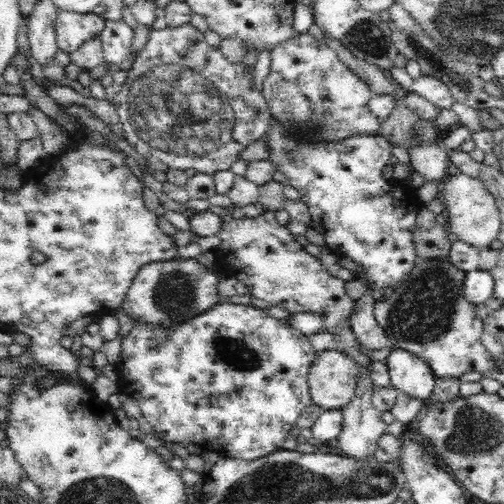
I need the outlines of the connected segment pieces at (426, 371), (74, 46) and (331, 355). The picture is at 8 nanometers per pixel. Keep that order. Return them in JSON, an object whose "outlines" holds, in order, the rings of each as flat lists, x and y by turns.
{"outlines":[[[393,347,384,362,389,370,392,387,399,393,426,402,433,399,437,378,425,360,407,350]],[[62,9,56,11,56,40,60,50,76,52,84,41,92,40,104,30,106,20,96,13,78,13]],[[338,349,317,352,307,376,312,402,323,410,341,409,356,395,360,367]]]}

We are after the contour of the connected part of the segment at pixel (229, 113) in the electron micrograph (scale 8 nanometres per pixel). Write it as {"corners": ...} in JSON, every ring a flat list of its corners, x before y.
{"corners":[[188,22,180,28,166,27,164,29,151,29,148,35,148,41,143,49,136,54,133,64,127,71,127,78,123,85,116,91,116,111,118,112,121,124,124,128,124,137,139,152,140,158,151,158,160,160,160,164,166,164,169,168,185,171,194,169,197,173,214,175,222,170,231,170,232,164,239,160,239,155,248,145,263,139,269,131,272,120,269,106,265,102,263,94,253,88,253,69,246,69,242,62,230,62,224,58,224,55,213,48,204,39,204,33,196,30,196,24]]}

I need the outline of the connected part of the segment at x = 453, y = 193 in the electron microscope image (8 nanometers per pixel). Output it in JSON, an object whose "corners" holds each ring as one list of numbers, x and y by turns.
{"corners":[[462,172,456,176,448,175,440,185,439,196,448,212,447,231,454,240,470,244,480,252,489,249,490,244,498,239,501,214,496,204,497,200,480,180]]}

